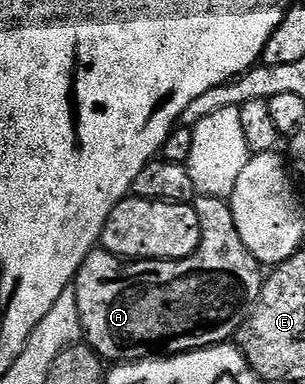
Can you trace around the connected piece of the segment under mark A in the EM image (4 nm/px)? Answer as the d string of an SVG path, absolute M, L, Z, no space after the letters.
M198 197L195 202L197 212L201 216L201 243L199 248L191 256L180 258L179 260L155 260L154 258L143 258L140 260L126 260L116 258L103 248L94 249L92 254L85 257L85 263L79 268L75 279L75 289L79 300L79 320L84 337L88 345L92 346L96 354L100 354L102 359L113 364L123 362L139 362L142 358L152 358L154 356L172 356L175 354L186 354L192 350L206 350L208 346L220 346L228 343L241 329L241 325L252 314L253 309L263 297L263 266L244 246L239 232L236 230L235 216L232 214L230 203L224 198Z

